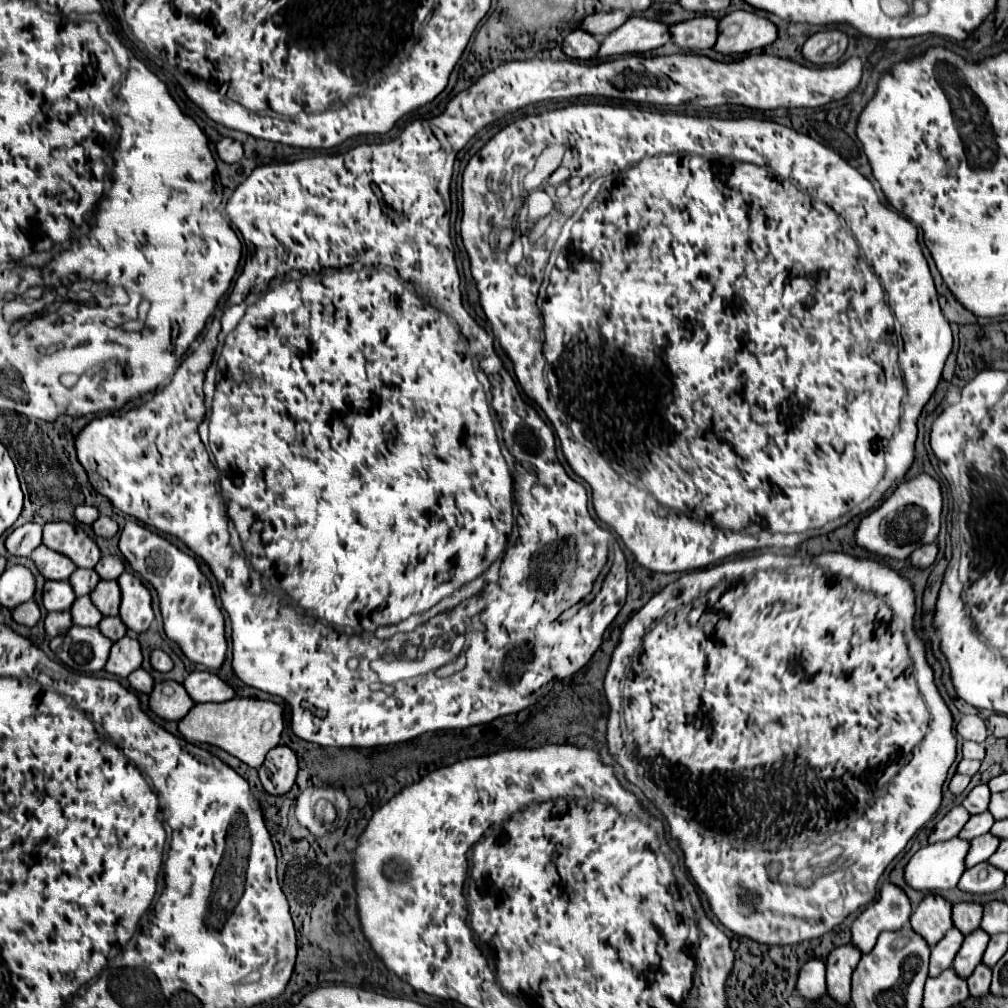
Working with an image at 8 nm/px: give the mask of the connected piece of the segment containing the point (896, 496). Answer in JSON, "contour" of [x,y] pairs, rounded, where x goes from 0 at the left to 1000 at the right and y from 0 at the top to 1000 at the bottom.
{"contour":[[[913,469],[907,475],[897,477],[891,485],[863,511],[859,511],[849,527],[849,537],[853,543],[869,549],[873,553],[901,555],[907,545],[925,539],[933,529],[935,511],[935,483],[921,469]]]}

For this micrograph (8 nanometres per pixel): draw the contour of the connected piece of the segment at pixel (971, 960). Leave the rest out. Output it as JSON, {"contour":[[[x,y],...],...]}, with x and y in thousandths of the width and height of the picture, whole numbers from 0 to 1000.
{"contour":[[[968,922],[962,928],[958,928],[958,932],[946,951],[946,961],[950,963],[950,967],[954,967],[954,969],[964,967],[964,963],[976,949],[980,934],[982,934],[982,928],[976,922]]]}

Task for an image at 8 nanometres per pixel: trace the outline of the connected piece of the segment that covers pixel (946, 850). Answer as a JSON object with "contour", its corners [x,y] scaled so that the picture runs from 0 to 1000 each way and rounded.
{"contour":[[[944,830],[927,838],[915,840],[899,858],[899,876],[911,884],[946,882],[958,862],[962,834]]]}

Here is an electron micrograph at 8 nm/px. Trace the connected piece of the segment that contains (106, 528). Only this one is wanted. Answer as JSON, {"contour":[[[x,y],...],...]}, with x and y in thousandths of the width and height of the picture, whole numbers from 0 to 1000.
{"contour":[[[99,513],[99,515],[91,521],[91,525],[93,525],[95,531],[99,531],[99,533],[103,533],[103,535],[109,535],[109,533],[113,533],[113,531],[117,529],[117,519],[115,519],[113,515],[109,515],[109,513]]]}

